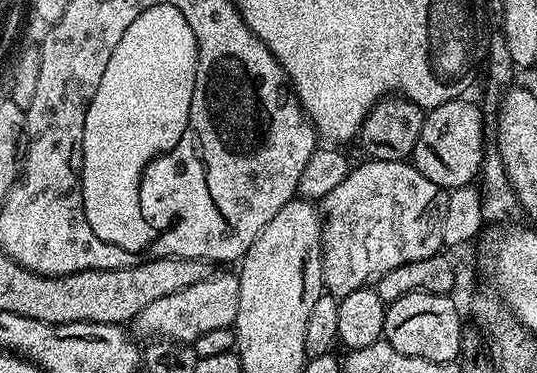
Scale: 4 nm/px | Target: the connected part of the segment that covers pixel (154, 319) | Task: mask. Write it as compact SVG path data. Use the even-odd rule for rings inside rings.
M220 272L213 273L212 277L202 280L198 284L190 284L190 288L186 288L182 292L174 292L170 296L162 296L162 300L154 300L154 304L146 304L146 308L142 308L140 315L134 319L134 326L137 326L144 334L152 334L148 336L155 336L160 340L171 340L173 342L187 342L192 343L198 340L198 336L202 336L202 332L211 332L214 328L226 328L232 326L236 321L236 313L238 312L238 288L240 287L239 277L235 273L220 274Z

